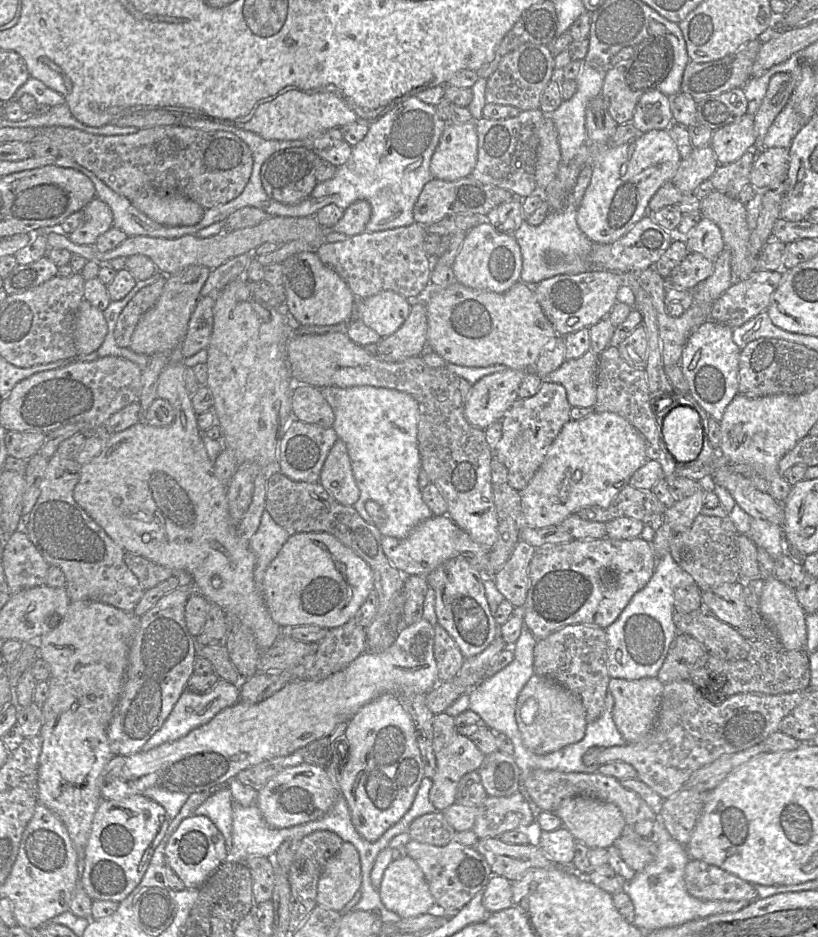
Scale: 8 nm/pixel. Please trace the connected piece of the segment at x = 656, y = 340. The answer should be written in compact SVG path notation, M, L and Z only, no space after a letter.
M646 292L644 302L641 306L641 314L643 316L642 324L644 325L646 334L647 334L647 340L648 340L648 360L646 365L646 373L647 373L647 380L648 380L648 387L649 387L649 396L650 396L650 403L651 408L656 416L657 425L659 429L659 434L661 434L662 430L662 424L665 416L675 408L674 403L679 403L680 405L685 405L688 407L693 408L700 416L702 421L702 434L703 434L703 447L702 450L698 456L698 458L691 462L677 462L676 460L673 460L675 463L682 463L684 464L684 467L700 467L703 465L707 465L707 460L711 456L714 456L714 453L716 452L715 449L713 449L710 445L710 441L708 438L708 419L709 415L701 408L701 406L695 401L695 399L692 397L690 390L689 393L683 393L677 388L675 388L668 377L666 376L664 372L664 364L661 357L661 341L659 337L659 328L658 328L658 321L657 321L657 312L653 306L652 299L649 296L649 294Z

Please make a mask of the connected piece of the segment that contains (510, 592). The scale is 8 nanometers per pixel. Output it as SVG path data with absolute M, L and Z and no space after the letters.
M520 540L503 568L494 575L496 587L515 608L523 608L530 588L529 565L536 548Z

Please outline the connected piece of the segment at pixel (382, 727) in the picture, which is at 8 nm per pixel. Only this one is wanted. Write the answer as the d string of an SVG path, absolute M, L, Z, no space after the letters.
M384 693L364 705L348 722L345 741L348 752L341 769L340 793L346 799L356 831L375 842L410 809L424 778L415 728L400 699Z

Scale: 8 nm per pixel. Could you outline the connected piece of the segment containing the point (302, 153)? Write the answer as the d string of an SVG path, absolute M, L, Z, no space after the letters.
M311 145L278 151L270 156L261 168L261 181L268 197L285 205L296 205L306 199L317 184L315 169L319 160L322 159Z

